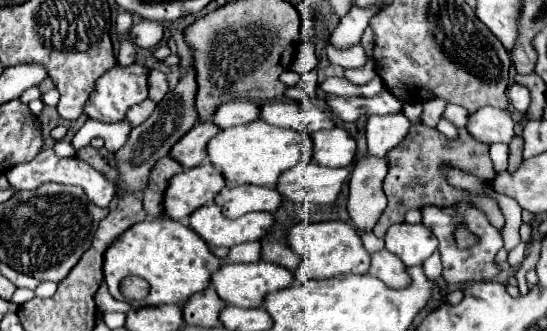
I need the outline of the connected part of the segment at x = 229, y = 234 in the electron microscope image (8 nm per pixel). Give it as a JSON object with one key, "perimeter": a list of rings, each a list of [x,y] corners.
{"perimeter":[[[216,204],[200,206],[190,214],[190,228],[210,246],[232,248],[236,244],[260,240],[272,226],[272,216],[268,212],[250,212],[236,220],[222,216]]]}

